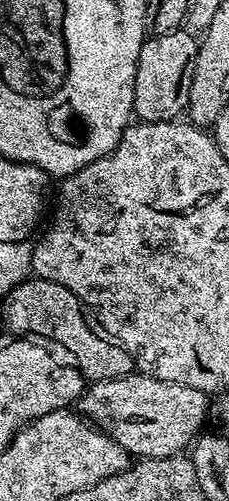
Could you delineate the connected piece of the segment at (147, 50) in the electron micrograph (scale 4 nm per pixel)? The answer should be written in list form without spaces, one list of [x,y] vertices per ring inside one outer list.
[[[186,28],[154,34],[142,43],[134,77],[134,114],[141,121],[172,122],[187,109],[198,45],[199,39]]]

